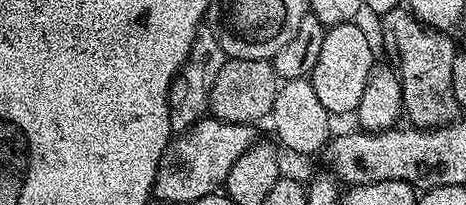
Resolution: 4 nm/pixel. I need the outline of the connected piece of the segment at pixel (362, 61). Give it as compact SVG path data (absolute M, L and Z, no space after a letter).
M355 21L343 25L332 25L324 32L321 52L309 78L317 99L332 115L338 113L354 114L365 93L365 83L371 77L371 70L376 68L375 49L367 38L365 30Z

